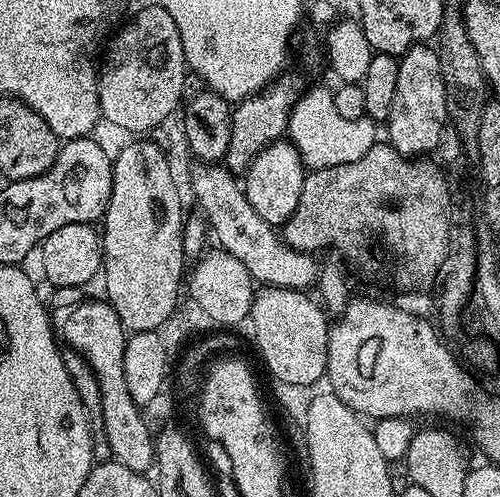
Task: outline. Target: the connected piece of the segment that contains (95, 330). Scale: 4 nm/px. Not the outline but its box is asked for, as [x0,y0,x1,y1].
[53,298,155,472]

